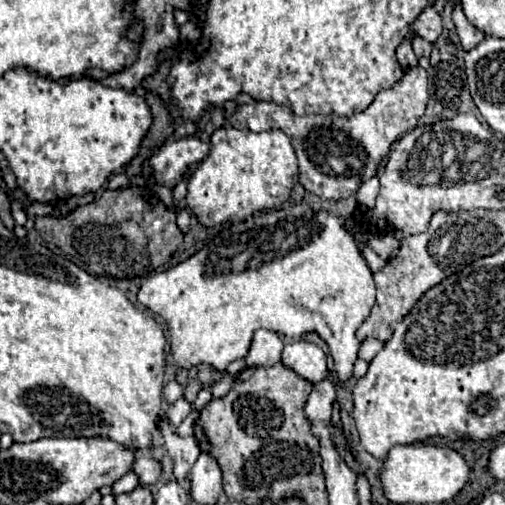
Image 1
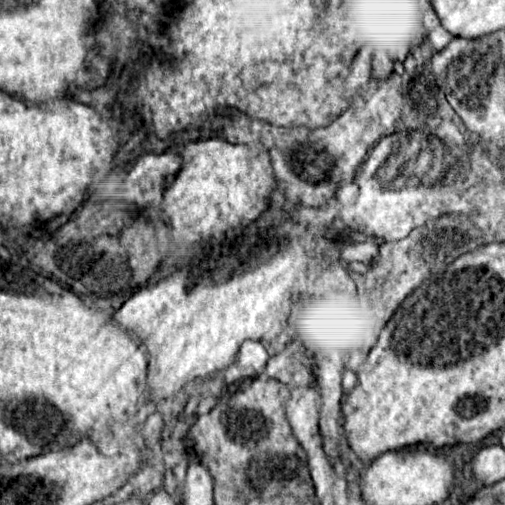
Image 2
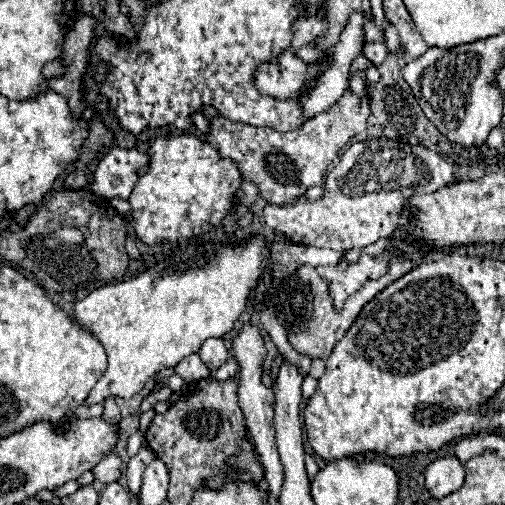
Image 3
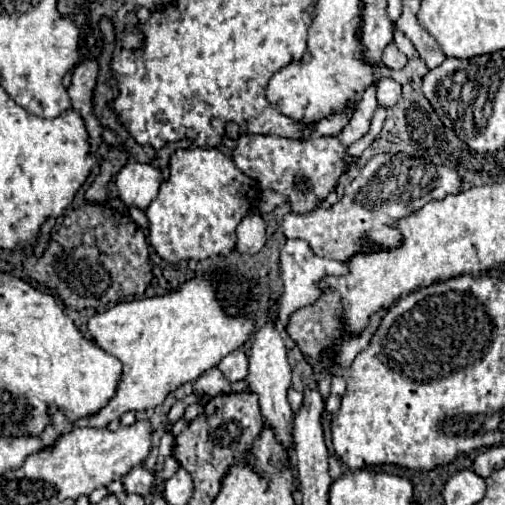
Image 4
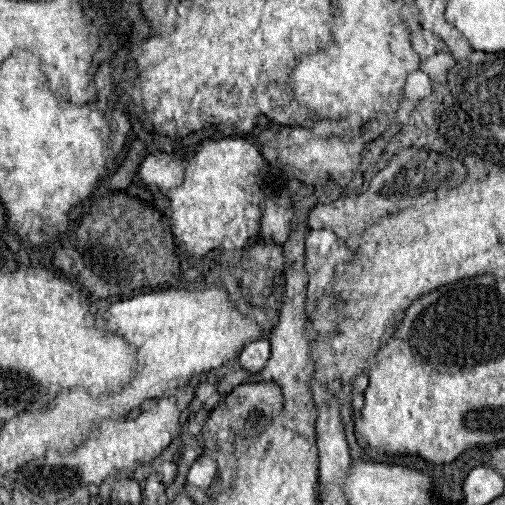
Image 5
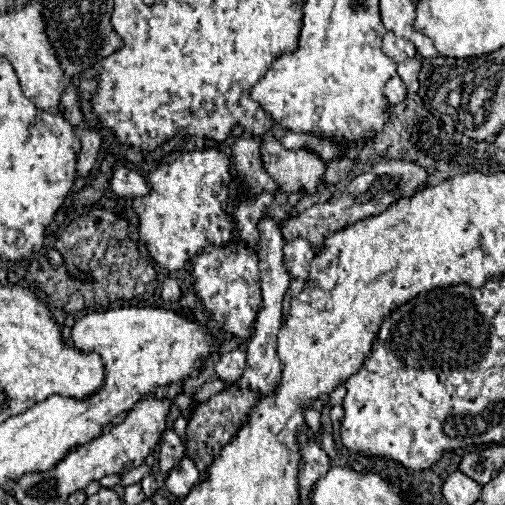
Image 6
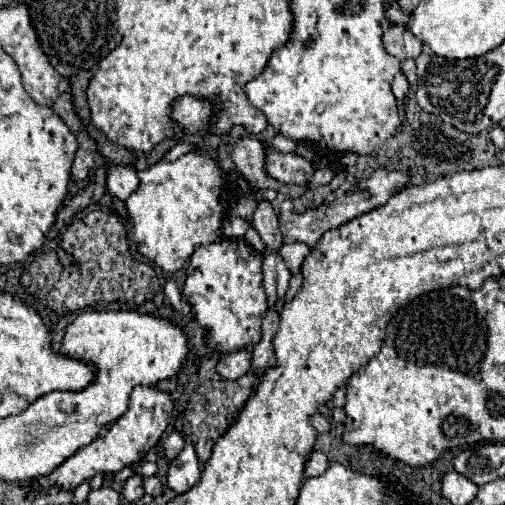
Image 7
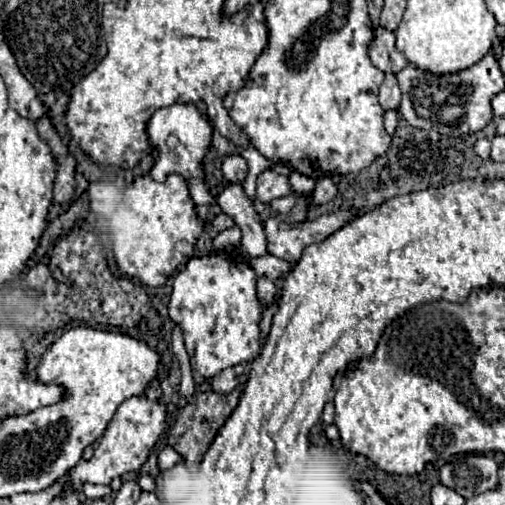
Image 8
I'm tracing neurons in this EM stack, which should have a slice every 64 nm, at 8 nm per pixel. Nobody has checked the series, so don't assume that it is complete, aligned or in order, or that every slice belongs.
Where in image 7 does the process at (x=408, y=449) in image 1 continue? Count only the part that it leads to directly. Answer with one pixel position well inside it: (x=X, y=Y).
(x=339, y=496)

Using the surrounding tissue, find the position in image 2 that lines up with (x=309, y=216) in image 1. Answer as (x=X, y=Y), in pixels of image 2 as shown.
(x=289, y=225)

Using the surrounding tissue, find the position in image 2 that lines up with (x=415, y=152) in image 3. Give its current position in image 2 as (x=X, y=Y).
(x=443, y=143)

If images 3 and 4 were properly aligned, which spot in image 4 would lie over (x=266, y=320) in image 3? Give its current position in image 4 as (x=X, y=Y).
(x=287, y=333)

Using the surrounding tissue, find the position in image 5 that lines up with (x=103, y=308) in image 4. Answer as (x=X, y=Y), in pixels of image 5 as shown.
(x=127, y=296)

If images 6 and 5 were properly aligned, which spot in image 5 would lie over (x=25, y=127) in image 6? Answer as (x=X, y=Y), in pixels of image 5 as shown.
(x=52, y=114)

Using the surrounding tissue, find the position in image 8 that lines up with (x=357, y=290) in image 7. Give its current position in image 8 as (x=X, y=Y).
(x=345, y=304)

